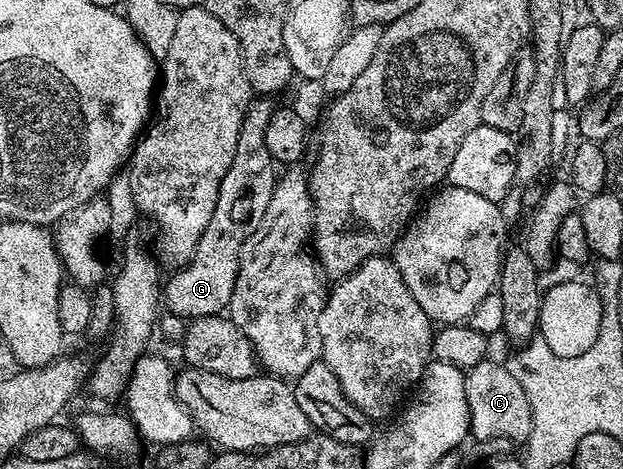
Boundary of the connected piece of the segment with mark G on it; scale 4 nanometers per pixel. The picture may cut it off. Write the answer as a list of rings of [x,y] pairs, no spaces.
[[[257,98],[250,103],[239,130],[235,158],[219,186],[215,214],[211,214],[211,222],[207,222],[207,230],[203,230],[199,246],[195,246],[195,254],[188,264],[174,271],[170,280],[168,277],[164,281],[164,307],[182,316],[182,321],[222,315],[229,307],[231,294],[235,294],[235,278],[241,269],[241,251],[247,238],[259,226],[263,214],[267,214],[267,202],[271,202],[273,193],[275,161],[267,150],[265,131],[267,122],[271,122],[274,107],[274,101],[269,98]]]

